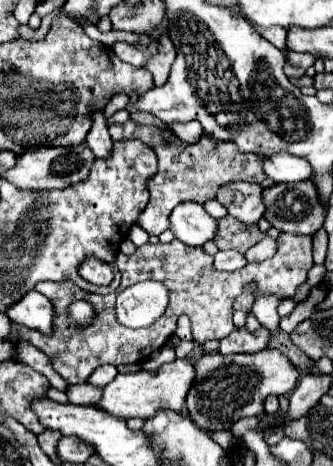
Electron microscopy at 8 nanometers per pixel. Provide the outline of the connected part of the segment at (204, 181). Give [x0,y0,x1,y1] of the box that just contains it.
[110,121,266,235]

